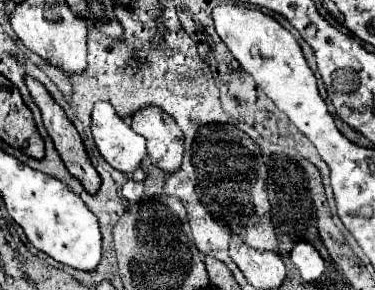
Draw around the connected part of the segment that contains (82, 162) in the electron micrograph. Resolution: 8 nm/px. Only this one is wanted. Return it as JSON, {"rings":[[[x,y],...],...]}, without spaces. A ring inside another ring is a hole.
{"rings":[[[27,79],[27,87],[29,87],[29,91],[31,91],[31,97],[37,99],[35,103],[37,103],[37,107],[41,109],[43,125],[45,125],[47,133],[51,135],[51,139],[53,139],[53,143],[55,143],[55,149],[59,151],[59,155],[61,155],[61,159],[63,159],[67,171],[69,171],[75,179],[79,179],[79,183],[83,185],[83,189],[85,189],[89,195],[95,195],[95,191],[99,191],[99,187],[101,187],[101,177],[99,177],[99,173],[95,171],[95,167],[91,165],[87,153],[85,153],[85,147],[83,147],[83,143],[81,143],[81,137],[79,137],[79,133],[77,133],[77,129],[73,127],[73,123],[67,119],[67,115],[63,113],[63,109],[51,99],[51,95],[47,93],[47,89],[45,89],[39,81]]]}

